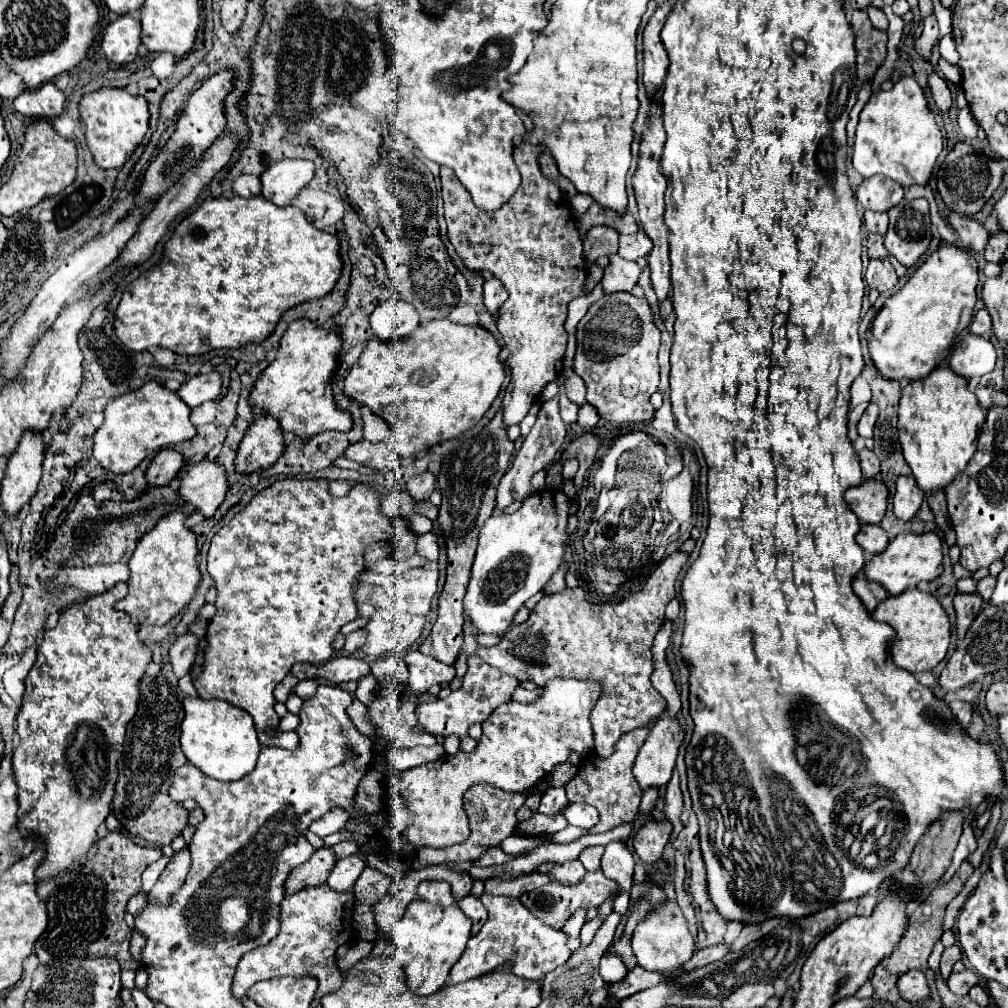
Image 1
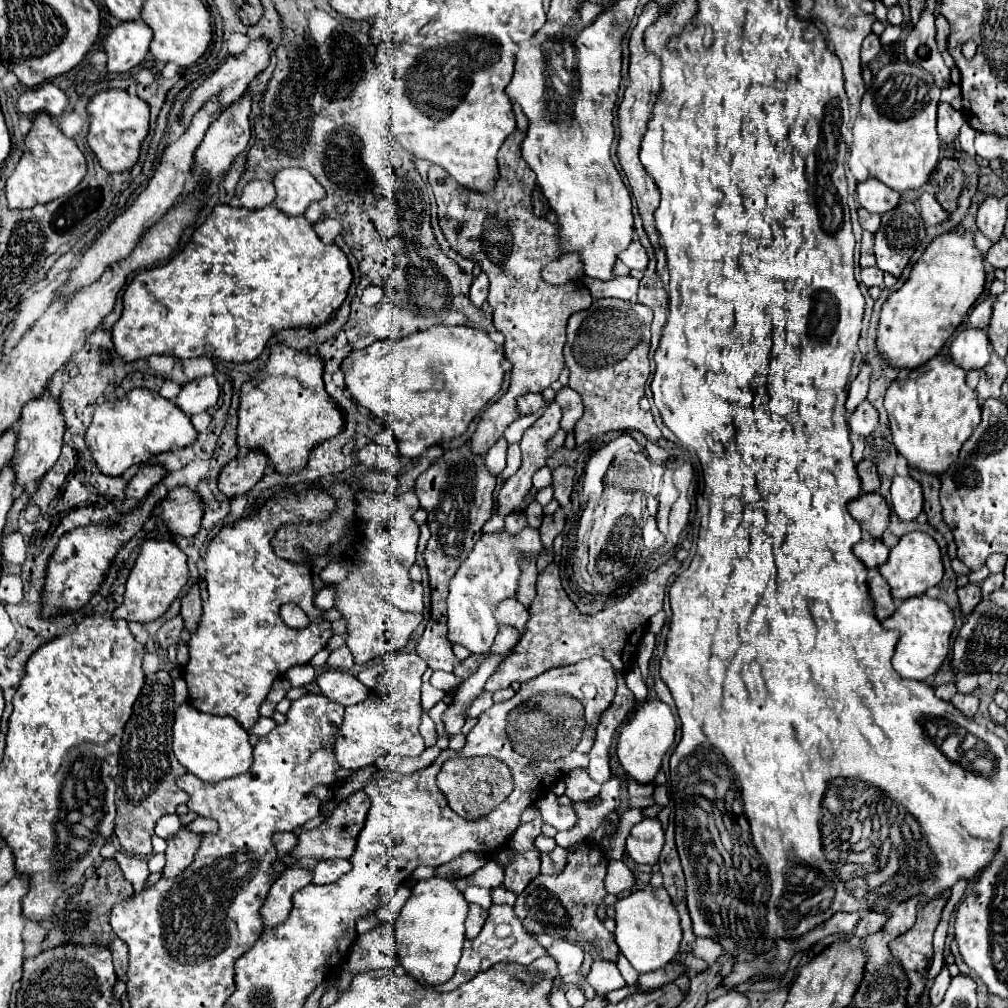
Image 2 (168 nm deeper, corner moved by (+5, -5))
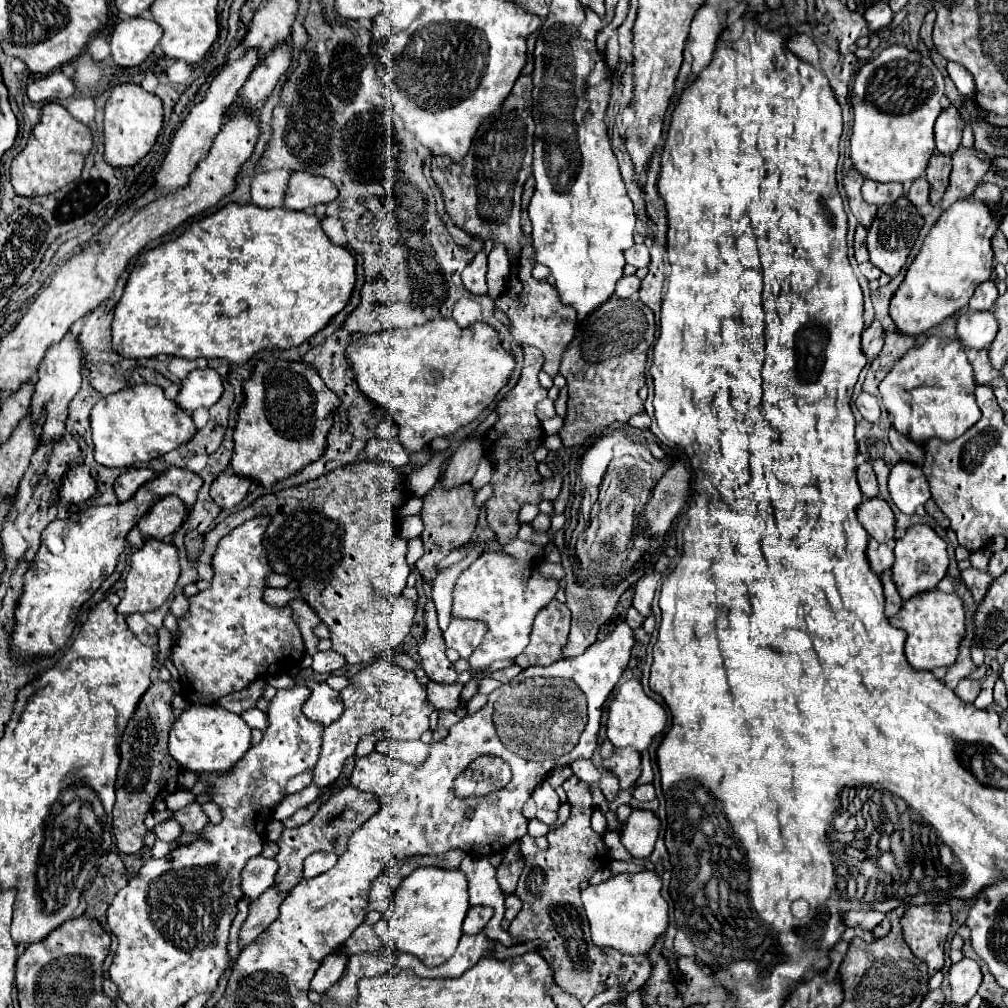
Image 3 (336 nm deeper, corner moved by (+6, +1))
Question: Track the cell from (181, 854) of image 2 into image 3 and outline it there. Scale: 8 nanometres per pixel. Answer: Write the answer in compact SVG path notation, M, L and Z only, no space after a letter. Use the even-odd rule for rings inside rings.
M191 802L189 806L177 810L173 818L183 826L185 832L201 832L207 826L207 822L209 822L209 818L203 812L199 802Z

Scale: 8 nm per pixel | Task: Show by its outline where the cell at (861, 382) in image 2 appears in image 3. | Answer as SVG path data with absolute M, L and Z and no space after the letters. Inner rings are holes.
M873 320L871 326L863 330L863 352L869 362L879 354L881 346L883 346L883 328L879 320Z

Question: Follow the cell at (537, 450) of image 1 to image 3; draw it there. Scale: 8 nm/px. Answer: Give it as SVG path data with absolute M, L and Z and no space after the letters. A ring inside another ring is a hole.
M545 398L545 400L541 400L541 402L537 404L537 418L543 422L543 420L547 420L547 418L551 418L551 416L555 416L553 400Z

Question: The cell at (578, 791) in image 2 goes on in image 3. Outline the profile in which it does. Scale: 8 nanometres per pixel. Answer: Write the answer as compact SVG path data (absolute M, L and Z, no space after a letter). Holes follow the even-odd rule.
M571 776L563 782L563 790L567 794L567 804L571 806L571 816L559 830L547 834L549 848L545 852L523 858L525 868L515 890L523 908L511 922L509 934L517 944L539 940L541 946L537 952L547 960L547 964L551 964L557 986L587 1006L593 996L615 984L621 984L623 992L643 988L651 974L651 964L647 962L647 956L625 956L613 948L597 948L593 944L581 904L581 886L601 868L607 848L603 836L591 830L589 820L595 806L587 786L577 776Z

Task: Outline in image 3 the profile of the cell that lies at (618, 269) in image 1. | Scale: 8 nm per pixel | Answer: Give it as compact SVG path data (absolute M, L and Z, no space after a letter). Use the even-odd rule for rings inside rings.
M623 276L615 286L615 296L617 298L629 298L639 290L639 286L641 286L641 280L637 276Z

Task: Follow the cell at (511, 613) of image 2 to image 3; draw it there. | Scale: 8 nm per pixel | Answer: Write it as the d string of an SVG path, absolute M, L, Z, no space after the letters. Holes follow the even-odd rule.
M485 552L463 570L453 590L451 618L477 620L489 628L485 640L481 640L471 656L471 666L489 666L495 660L519 656L529 644L537 612L555 598L557 588L555 578L547 578L539 572L539 560L523 562L503 552Z

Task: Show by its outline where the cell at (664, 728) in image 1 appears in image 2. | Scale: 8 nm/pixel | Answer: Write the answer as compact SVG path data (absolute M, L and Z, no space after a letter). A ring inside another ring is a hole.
M658 698L638 704L634 708L630 720L620 728L620 738L618 738L618 746L616 746L616 754L618 754L624 770L628 772L628 776L632 776L640 784L654 782L654 778L662 766L664 754L674 744L674 734L676 734L676 720L674 720L668 704L664 704Z

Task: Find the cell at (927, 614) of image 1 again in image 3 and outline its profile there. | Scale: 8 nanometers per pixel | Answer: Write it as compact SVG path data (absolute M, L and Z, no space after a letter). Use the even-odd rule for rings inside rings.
M929 590L929 592L921 592L915 594L913 598L909 598L901 612L897 616L893 616L889 620L893 626L901 628L907 632L907 642L905 642L905 656L909 660L909 664L915 670L933 670L937 666L951 666L957 660L959 654L959 644L965 638L965 610L963 610L963 600L957 596L957 592L941 592L941 590Z

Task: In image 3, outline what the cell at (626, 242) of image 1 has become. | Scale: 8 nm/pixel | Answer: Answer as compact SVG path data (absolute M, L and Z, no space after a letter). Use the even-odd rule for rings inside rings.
M635 244L625 252L625 260L627 264L635 266L635 268L645 268L649 266L649 250L645 244Z

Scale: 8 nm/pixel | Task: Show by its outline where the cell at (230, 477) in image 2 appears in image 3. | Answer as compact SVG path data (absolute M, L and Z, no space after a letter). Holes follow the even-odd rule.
M259 362L253 376L243 382L243 404L235 428L235 456L231 468L241 476L221 474L211 484L211 498L221 508L237 506L251 484L249 478L269 488L279 480L297 474L307 464L319 460L327 448L327 432L339 398L323 384L315 368L303 362Z

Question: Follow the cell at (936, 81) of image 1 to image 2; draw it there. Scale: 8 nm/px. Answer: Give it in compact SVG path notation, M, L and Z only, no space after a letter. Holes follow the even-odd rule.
M948 102L938 104L938 136L944 142L954 142L960 126L966 122L962 112L956 112Z

